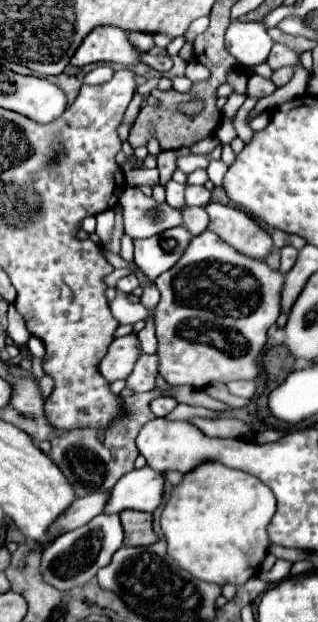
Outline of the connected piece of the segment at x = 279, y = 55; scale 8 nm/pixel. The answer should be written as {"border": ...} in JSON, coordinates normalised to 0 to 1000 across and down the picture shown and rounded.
{"border":[[[874,69],[855,76],[849,92],[843,92],[843,105],[862,114],[881,111],[881,108],[925,108],[937,98],[943,95],[937,95],[937,88],[918,79],[906,79],[899,72],[874,72]]]}

